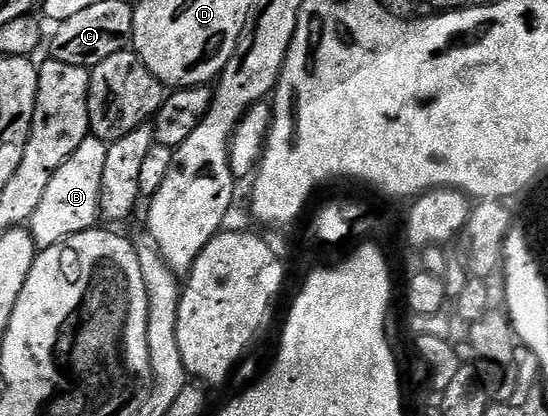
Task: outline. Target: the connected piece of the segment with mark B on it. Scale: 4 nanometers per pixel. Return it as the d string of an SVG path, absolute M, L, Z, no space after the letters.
M92 137L83 141L59 169L55 169L55 177L51 177L47 190L43 192L43 201L39 201L39 209L30 217L27 230L33 236L33 244L38 249L51 245L59 245L67 237L75 237L75 233L92 231L98 226L101 214L101 186L103 185L103 165L107 161L107 145L102 139Z

